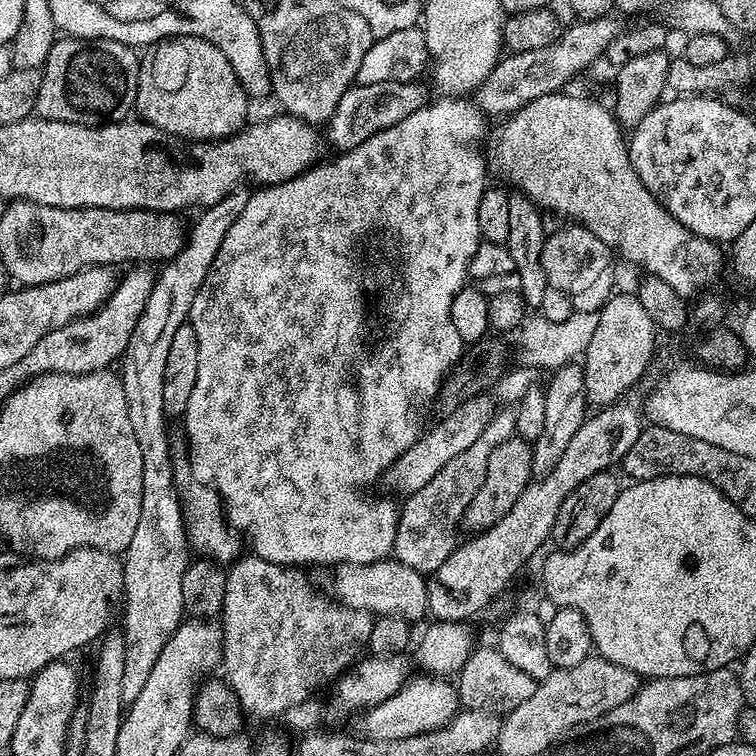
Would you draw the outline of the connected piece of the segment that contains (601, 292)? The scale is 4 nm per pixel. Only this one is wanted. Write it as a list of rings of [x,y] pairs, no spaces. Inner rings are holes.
[[[561,226],[547,237],[542,250],[541,262],[545,268],[548,283],[566,290],[574,302],[577,312],[597,312],[613,295],[612,283],[616,272],[612,269],[614,252],[609,245],[603,244],[595,234],[583,226]]]

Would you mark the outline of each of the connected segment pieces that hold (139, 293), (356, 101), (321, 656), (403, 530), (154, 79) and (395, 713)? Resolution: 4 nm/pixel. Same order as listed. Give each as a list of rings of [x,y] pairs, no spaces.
[[[138,264],[131,268],[134,269],[117,281],[115,291],[99,311],[46,334],[42,342],[38,342],[38,346],[34,346],[34,350],[30,350],[20,362],[27,365],[30,372],[32,368],[40,370],[40,376],[54,372],[80,376],[82,373],[105,371],[112,366],[114,360],[116,362],[121,359],[130,334],[153,290],[156,277],[155,271],[152,272],[149,265]]]
[[[408,81],[406,83],[386,82],[355,84],[348,88],[339,99],[335,112],[327,121],[328,136],[338,152],[352,151],[374,133],[390,126],[400,124],[410,114],[427,104],[426,90],[423,83]]]
[[[251,554],[237,559],[227,569],[222,609],[222,669],[228,675],[224,675],[228,687],[245,713],[283,717],[285,712],[309,699],[315,688],[328,683],[331,685],[347,672],[370,638],[374,620],[369,613],[358,608],[347,608],[345,604],[331,599],[328,601],[324,596],[315,596],[307,578],[300,572],[303,571],[299,567],[266,562],[261,556]]]
[[[504,406],[500,413],[493,415],[484,425],[482,434],[478,434],[478,440],[468,449],[462,450],[422,490],[412,493],[399,505],[400,517],[396,527],[396,537],[392,547],[395,559],[399,563],[410,566],[410,570],[421,574],[434,574],[450,558],[450,554],[456,548],[458,540],[452,535],[456,532],[456,523],[460,515],[468,508],[468,503],[477,499],[482,482],[486,478],[486,470],[490,454],[502,442],[513,439],[516,431],[516,420],[511,407]]]
[[[174,36],[158,41],[145,52],[148,53],[143,53],[140,61],[135,107],[143,123],[152,124],[166,135],[185,142],[223,140],[224,137],[232,136],[244,127],[249,119],[250,101],[234,74],[234,66],[226,62],[226,54],[222,54],[218,46],[197,36]]]
[[[431,674],[415,680],[409,679],[399,692],[394,693],[389,700],[378,706],[367,709],[360,720],[367,735],[374,740],[406,738],[410,735],[420,735],[423,732],[436,731],[450,723],[462,708],[460,693],[455,683]]]

